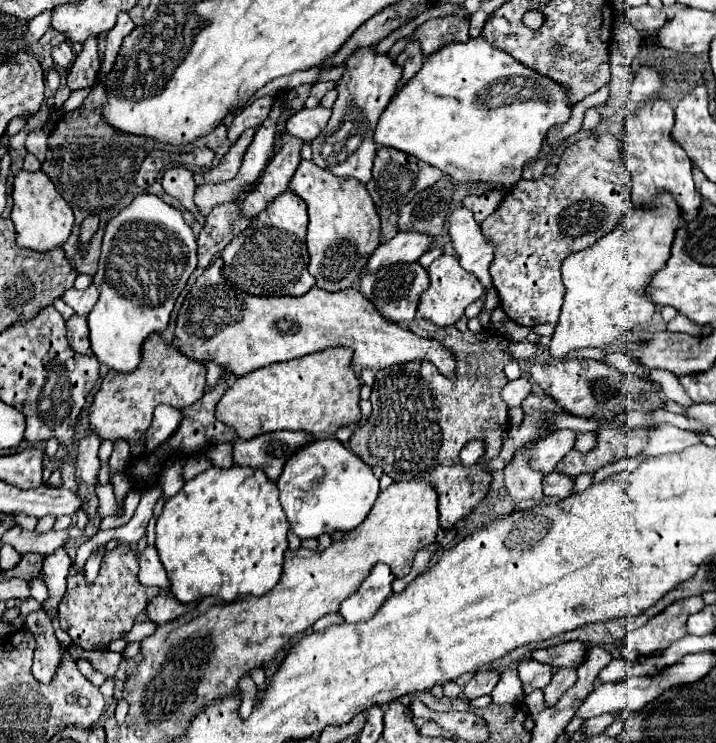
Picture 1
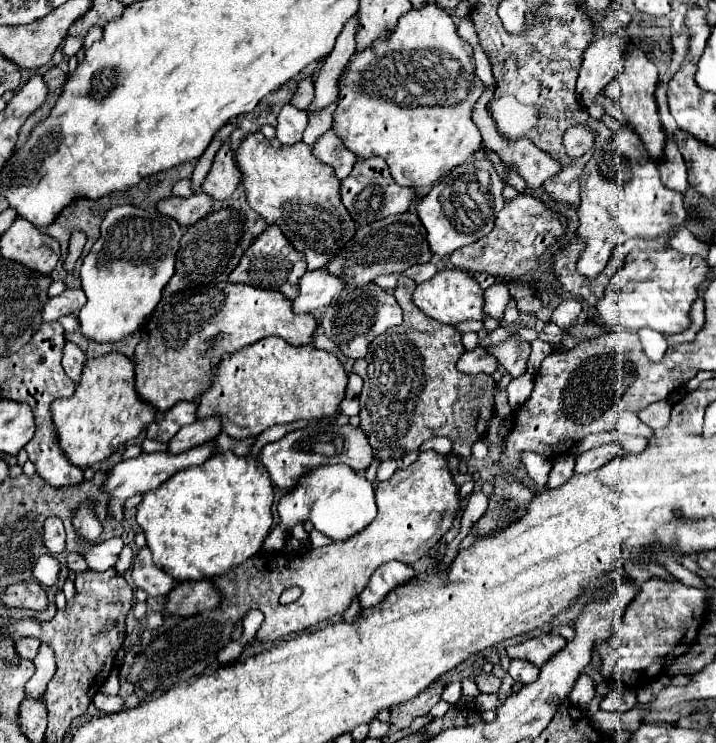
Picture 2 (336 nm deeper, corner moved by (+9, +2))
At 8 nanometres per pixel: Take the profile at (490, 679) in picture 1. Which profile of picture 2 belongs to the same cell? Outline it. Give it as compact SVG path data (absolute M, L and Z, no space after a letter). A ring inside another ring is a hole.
M481 673L475 677L481 693L497 693L499 687L501 687L501 679L493 673Z

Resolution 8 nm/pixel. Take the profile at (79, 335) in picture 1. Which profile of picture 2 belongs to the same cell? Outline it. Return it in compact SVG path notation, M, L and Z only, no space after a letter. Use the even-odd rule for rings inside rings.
M67 343L63 351L63 369L75 383L81 379L83 363L85 363L85 353L75 343Z

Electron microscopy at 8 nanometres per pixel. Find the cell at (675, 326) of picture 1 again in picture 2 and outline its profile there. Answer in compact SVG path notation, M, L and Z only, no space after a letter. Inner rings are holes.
M641 329L639 331L639 339L641 339L641 345L643 345L643 351L645 355L651 359L651 361L659 361L663 355L665 355L665 349L669 347L665 337L653 329Z

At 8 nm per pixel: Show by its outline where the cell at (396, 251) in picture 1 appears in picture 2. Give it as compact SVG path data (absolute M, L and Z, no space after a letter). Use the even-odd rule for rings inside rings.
M325 269L307 271L299 285L299 295L293 299L295 313L323 311L341 291L345 289L343 279L329 275Z

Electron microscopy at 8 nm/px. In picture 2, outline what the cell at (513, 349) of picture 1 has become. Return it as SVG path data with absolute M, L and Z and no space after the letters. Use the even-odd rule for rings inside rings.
M477 347L475 351L467 351L459 357L457 369L463 373L469 373L469 375L477 375L477 373L491 375L497 369L497 361L495 361L495 357L491 357L487 353L485 347Z

